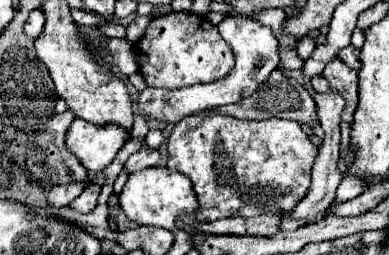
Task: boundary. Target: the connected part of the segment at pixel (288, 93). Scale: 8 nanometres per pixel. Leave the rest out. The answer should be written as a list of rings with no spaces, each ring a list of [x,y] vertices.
[[[272,72],[272,76],[260,84],[260,88],[256,88],[256,92],[236,104],[228,104],[224,108],[208,108],[202,112],[218,112],[218,114],[226,114],[226,116],[234,116],[236,120],[268,120],[268,118],[286,118],[286,120],[296,120],[296,122],[306,122],[306,124],[314,124],[316,120],[316,102],[312,100],[312,96],[308,94],[308,90],[298,84],[294,78],[288,78],[286,72]]]

